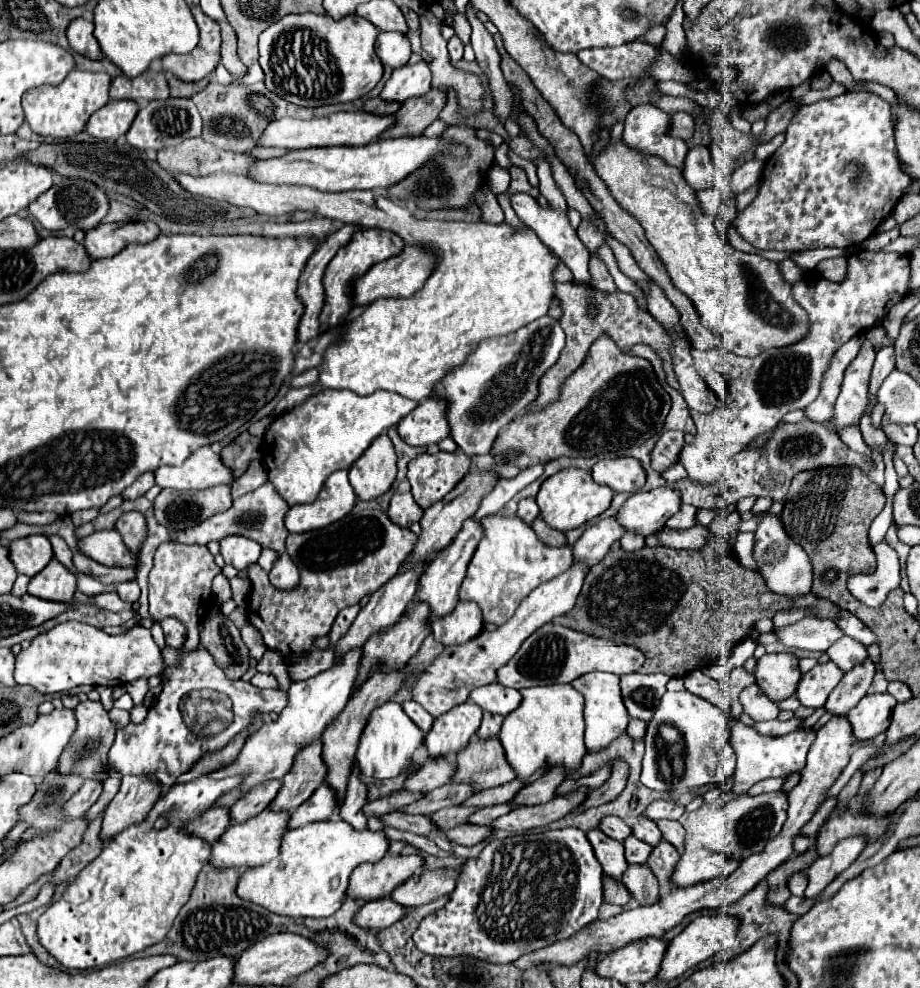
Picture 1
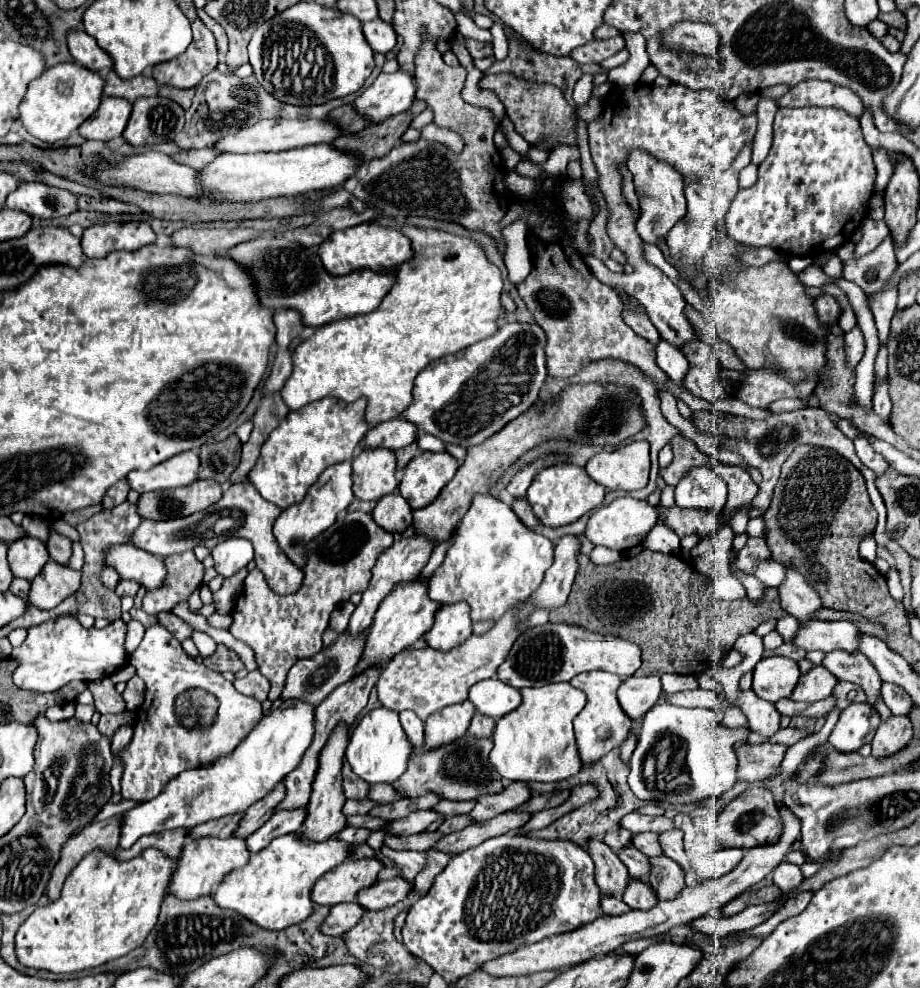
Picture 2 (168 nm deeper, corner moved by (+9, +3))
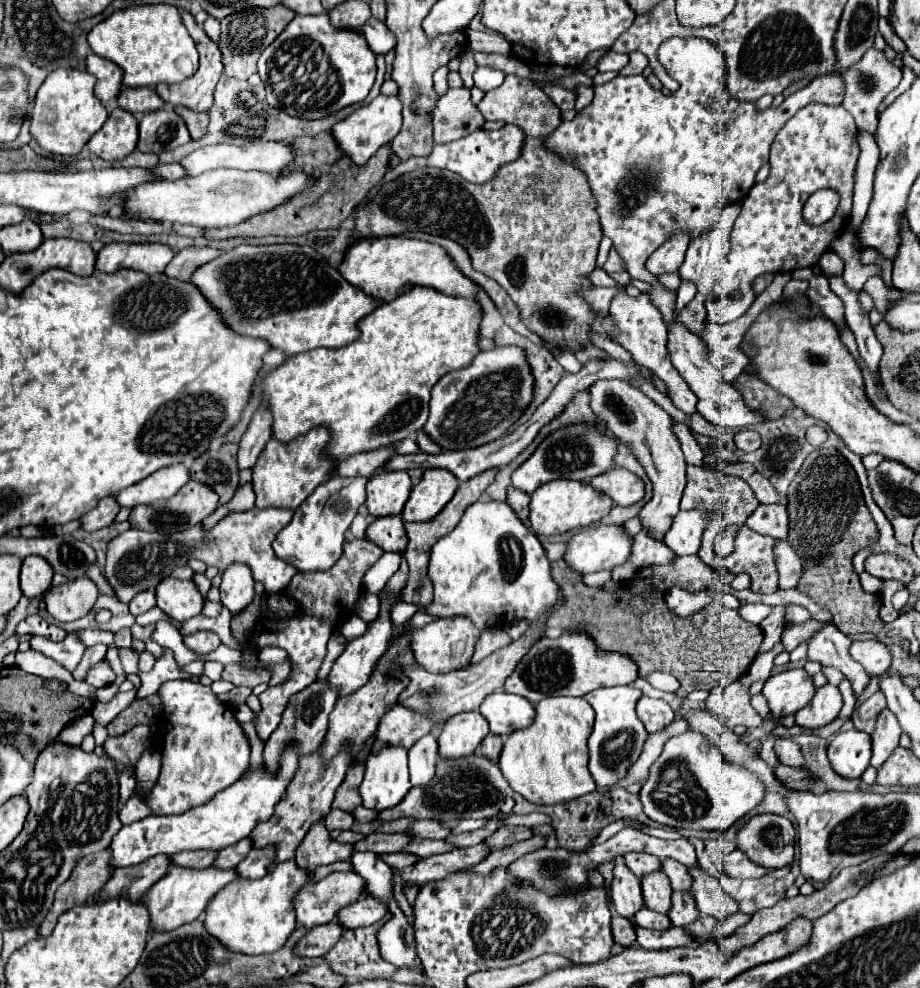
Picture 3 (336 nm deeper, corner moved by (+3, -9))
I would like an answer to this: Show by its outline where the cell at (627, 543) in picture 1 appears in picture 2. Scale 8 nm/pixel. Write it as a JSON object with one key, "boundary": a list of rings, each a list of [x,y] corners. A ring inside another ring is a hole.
{"boundary":[[[597,546],[597,548],[591,550],[589,560],[591,560],[593,564],[597,564],[597,566],[607,566],[607,564],[613,564],[613,562],[621,560],[621,556],[623,556],[621,552],[615,552],[615,550],[609,550],[609,548],[601,548],[601,546]]]}

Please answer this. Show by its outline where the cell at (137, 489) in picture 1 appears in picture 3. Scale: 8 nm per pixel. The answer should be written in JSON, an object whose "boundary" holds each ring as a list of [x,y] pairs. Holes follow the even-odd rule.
{"boundary":[[[113,496],[103,498],[103,500],[97,504],[97,508],[93,508],[93,510],[81,520],[83,530],[95,532],[95,530],[101,530],[101,528],[105,528],[105,526],[111,526],[111,524],[115,522],[115,516],[119,514],[119,510],[121,510],[121,506],[117,504],[117,500],[115,500]]]}

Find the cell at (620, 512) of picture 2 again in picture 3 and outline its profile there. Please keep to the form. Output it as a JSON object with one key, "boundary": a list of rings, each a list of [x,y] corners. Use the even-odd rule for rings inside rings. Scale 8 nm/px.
{"boundary":[[[615,524],[591,526],[567,542],[565,562],[577,572],[613,570],[631,558],[633,536]]]}

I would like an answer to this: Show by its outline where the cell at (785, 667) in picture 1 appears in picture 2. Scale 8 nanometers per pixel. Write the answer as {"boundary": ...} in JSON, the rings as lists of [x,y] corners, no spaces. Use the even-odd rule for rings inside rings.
{"boundary":[[[761,658],[753,670],[753,692],[767,702],[777,702],[779,698],[791,696],[799,676],[799,666],[791,658]]]}

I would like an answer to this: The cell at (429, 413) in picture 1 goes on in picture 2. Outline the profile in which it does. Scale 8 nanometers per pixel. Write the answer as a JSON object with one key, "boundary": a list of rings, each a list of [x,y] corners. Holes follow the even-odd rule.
{"boundary":[[[405,418],[389,420],[385,424],[373,426],[365,438],[363,438],[363,450],[371,448],[387,448],[387,450],[399,450],[415,442],[417,428],[407,422]]]}

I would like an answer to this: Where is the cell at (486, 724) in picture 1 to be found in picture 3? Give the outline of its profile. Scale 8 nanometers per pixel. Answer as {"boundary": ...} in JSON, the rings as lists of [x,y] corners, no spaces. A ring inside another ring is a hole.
{"boundary":[[[487,734],[479,746],[481,754],[489,760],[499,760],[499,754],[501,754],[501,748],[503,748],[503,738],[497,736],[497,734]]]}

